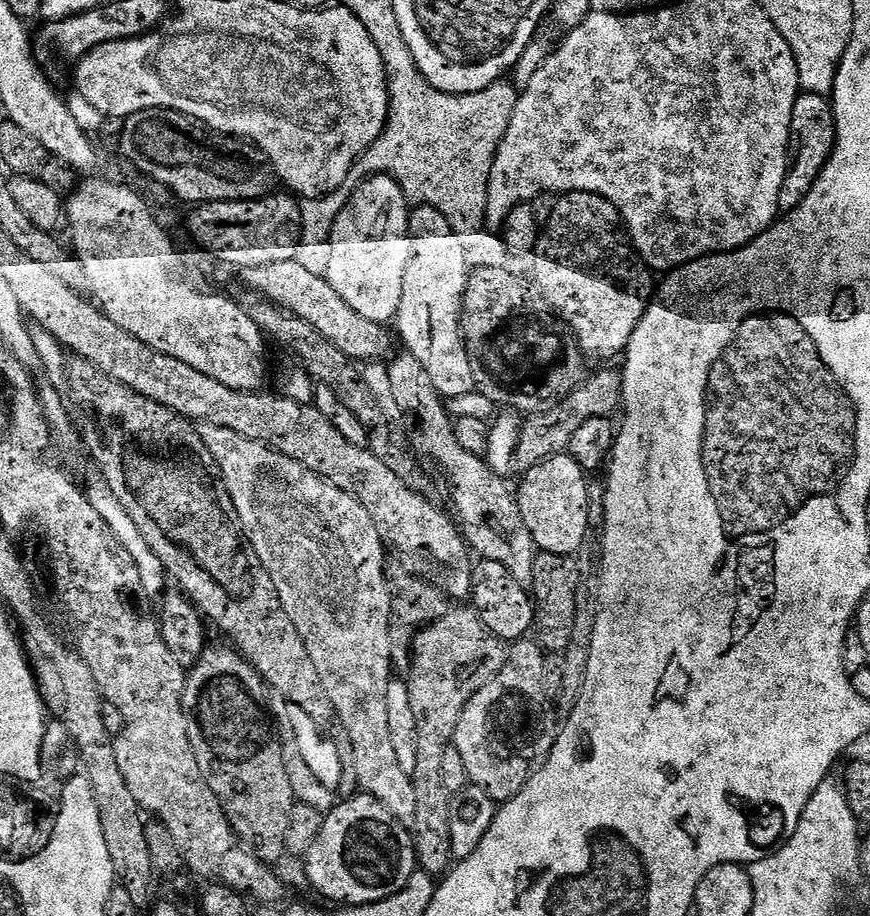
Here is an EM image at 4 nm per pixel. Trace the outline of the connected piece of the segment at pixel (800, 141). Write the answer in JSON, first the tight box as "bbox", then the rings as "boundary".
{"bbox":[781,91,836,210],"boundary":[[[801,91],[794,102],[790,163],[786,178],[782,182],[781,209],[791,210],[798,207],[806,198],[806,194],[810,194],[810,190],[822,174],[835,144],[836,123],[829,97]]]}

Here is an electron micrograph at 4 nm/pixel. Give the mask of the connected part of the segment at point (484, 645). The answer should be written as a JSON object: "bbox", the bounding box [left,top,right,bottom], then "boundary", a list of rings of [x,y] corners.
{"bbox":[406,607,506,878],"boundary":[[[456,607],[449,610],[444,617],[439,617],[432,623],[425,623],[416,632],[417,636],[412,640],[412,669],[409,670],[408,677],[406,677],[410,702],[417,717],[422,721],[415,736],[416,765],[410,774],[414,790],[414,806],[416,807],[414,818],[410,821],[410,831],[412,842],[416,846],[416,863],[433,878],[443,877],[449,871],[450,865],[453,863],[452,852],[454,853],[454,845],[448,837],[450,795],[448,796],[443,782],[440,781],[440,775],[444,772],[444,747],[452,744],[456,716],[466,706],[468,699],[479,688],[486,686],[486,682],[504,665],[506,655],[505,641],[491,633],[471,607]]]}

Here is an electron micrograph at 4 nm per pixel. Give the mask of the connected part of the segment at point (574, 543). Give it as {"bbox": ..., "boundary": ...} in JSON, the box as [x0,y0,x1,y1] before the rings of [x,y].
{"bbox":[518,454,588,557],"boundary":[[[569,454],[546,457],[530,471],[523,473],[524,480],[518,487],[518,499],[522,522],[530,530],[537,549],[550,554],[575,557],[576,551],[588,536],[588,490],[585,465]]]}

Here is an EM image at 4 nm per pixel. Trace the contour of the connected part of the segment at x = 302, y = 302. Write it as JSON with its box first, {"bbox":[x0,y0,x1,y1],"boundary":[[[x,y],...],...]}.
{"bbox":[242,258,389,361],"boundary":[[[293,258],[282,262],[266,262],[266,266],[250,266],[243,269],[242,276],[245,286],[256,292],[252,294],[302,318],[302,322],[308,322],[314,330],[318,330],[318,334],[322,334],[322,338],[334,342],[334,346],[338,346],[338,350],[342,350],[342,354],[346,354],[352,361],[376,360],[379,356],[389,355],[385,325],[370,322],[370,318],[362,318],[358,310],[346,306],[338,290],[330,286],[327,275],[306,270],[306,266]]]}

